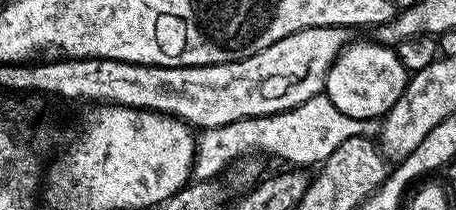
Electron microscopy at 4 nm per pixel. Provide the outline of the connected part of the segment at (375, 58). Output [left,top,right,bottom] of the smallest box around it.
[324,40,410,119]

